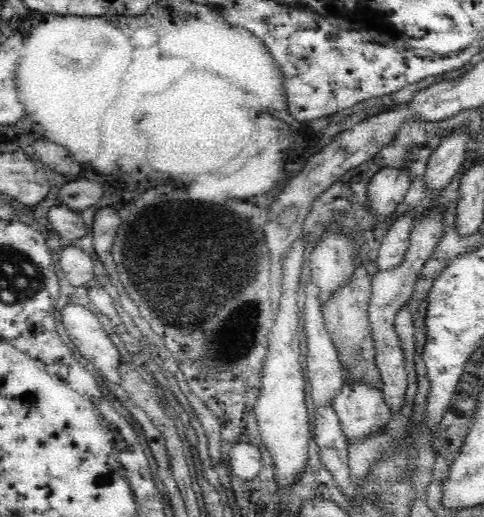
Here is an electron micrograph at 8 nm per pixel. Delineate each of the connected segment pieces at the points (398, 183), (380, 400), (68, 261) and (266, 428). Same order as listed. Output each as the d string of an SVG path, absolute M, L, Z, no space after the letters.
M409 159L402 166L383 166L375 172L366 188L370 211L385 219L404 200L410 184Z
M342 365L341 367L343 369L343 385L333 398L332 405L340 419L340 428L346 437L346 442L350 439L363 439L370 433L383 431L391 417L390 407L386 405L383 392L376 385L369 384L364 378L358 378L352 372L352 366Z
M70 244L64 247L58 263L66 280L72 286L83 286L94 280L94 262L97 262L91 251Z
M303 237L292 243L284 259L284 274L282 274L282 294L276 314L273 314L272 326L268 330L268 341L264 346L265 357L261 378L261 389L254 412L258 418L262 442L272 455L272 464L276 470L278 484L287 490L301 479L308 460L308 415L304 404L305 376L299 363L298 298L302 295L302 269L305 260Z

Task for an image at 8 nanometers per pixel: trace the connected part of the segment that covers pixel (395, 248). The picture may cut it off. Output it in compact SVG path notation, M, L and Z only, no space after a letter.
M404 214L387 228L377 254L376 272L397 267L403 261L409 247L412 217L412 214Z

